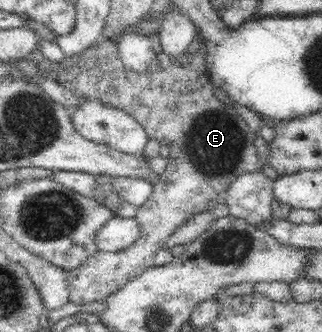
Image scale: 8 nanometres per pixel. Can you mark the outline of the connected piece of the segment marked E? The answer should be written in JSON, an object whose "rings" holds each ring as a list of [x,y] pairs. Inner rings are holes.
{"rings":[[[99,39],[98,42],[96,42],[92,47],[85,49],[81,54],[66,57],[66,61],[62,61],[59,67],[57,63],[52,63],[46,59],[46,57],[44,57],[44,55],[40,53],[40,50],[37,48],[35,48],[29,55],[27,55],[29,60],[37,60],[37,64],[41,64],[41,66],[47,66],[47,68],[56,68],[59,70],[61,73],[57,74],[56,81],[64,88],[70,90],[72,94],[75,94],[77,97],[83,96],[83,98],[97,98],[104,104],[109,104],[110,106],[124,110],[124,112],[131,114],[133,118],[136,119],[144,129],[146,129],[146,133],[150,139],[155,139],[158,143],[170,147],[170,157],[167,159],[169,165],[166,166],[166,170],[164,170],[164,173],[160,175],[159,180],[153,184],[154,190],[152,192],[152,196],[150,196],[150,200],[148,200],[148,202],[146,202],[142,208],[138,208],[138,212],[135,215],[135,219],[138,221],[138,223],[140,223],[140,236],[138,236],[134,244],[131,244],[128,248],[125,248],[120,252],[107,253],[97,250],[96,254],[89,256],[89,260],[86,260],[85,264],[78,266],[78,268],[74,269],[73,271],[68,271],[67,283],[68,288],[70,289],[69,302],[83,305],[87,302],[106,300],[109,295],[111,295],[113,292],[116,292],[121,286],[124,286],[124,284],[128,283],[134,278],[138,278],[142,272],[145,272],[148,270],[148,268],[155,266],[154,260],[156,253],[160,251],[161,248],[166,247],[166,243],[168,242],[170,235],[178,228],[178,226],[184,224],[185,220],[188,220],[191,216],[197,215],[200,212],[211,211],[212,208],[216,208],[216,206],[220,206],[220,204],[225,204],[228,190],[231,188],[231,184],[233,183],[234,179],[237,179],[237,177],[241,176],[243,173],[260,170],[259,157],[257,156],[258,152],[256,147],[253,145],[254,132],[248,126],[246,121],[244,121],[244,119],[242,119],[242,117],[236,113],[236,110],[234,110],[232,107],[222,104],[220,101],[218,101],[218,98],[214,96],[212,87],[210,87],[210,78],[206,70],[206,55],[207,50],[204,42],[202,42],[202,46],[199,48],[199,52],[189,57],[186,55],[186,53],[184,53],[182,56],[170,56],[161,51],[154,57],[154,60],[150,63],[150,66],[147,68],[147,70],[141,73],[124,68],[124,65],[118,56],[117,44],[112,43],[112,41],[108,41],[108,39]]]}

